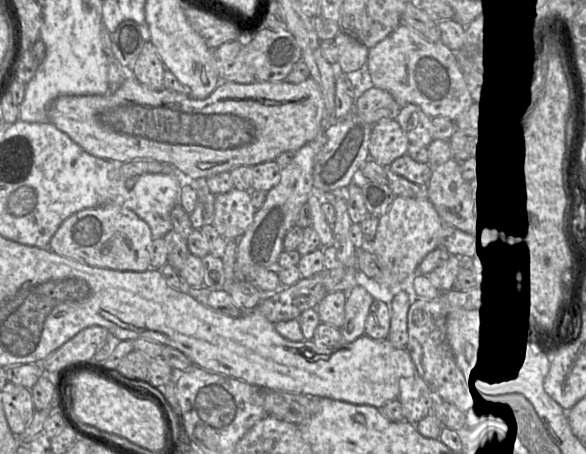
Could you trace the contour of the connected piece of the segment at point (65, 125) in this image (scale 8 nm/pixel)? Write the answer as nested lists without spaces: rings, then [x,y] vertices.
[[[128,76],[117,88],[111,89],[104,95],[64,95],[54,99],[48,107],[48,122],[55,125],[60,131],[66,133],[83,150],[93,156],[109,161],[123,163],[135,159],[156,160],[170,165],[176,172],[182,173],[187,179],[209,178],[212,175],[231,172],[238,167],[253,167],[258,164],[275,161],[286,152],[296,152],[304,145],[314,142],[326,127],[326,108],[321,89],[316,81],[308,78],[306,81],[293,84],[281,82],[253,82],[249,84],[236,84],[221,81],[216,89],[205,99],[195,99],[168,89],[151,89],[139,83],[133,76]]]

